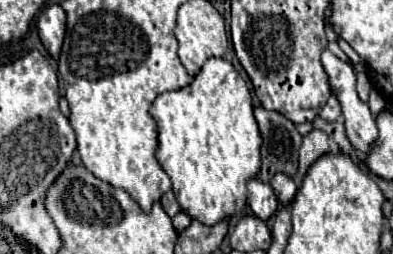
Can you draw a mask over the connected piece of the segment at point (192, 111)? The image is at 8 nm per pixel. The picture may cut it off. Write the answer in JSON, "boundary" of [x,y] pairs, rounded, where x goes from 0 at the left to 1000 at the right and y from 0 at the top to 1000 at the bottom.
{"boundary":[[[534,224],[478,343],[402,374],[382,421],[382,445],[402,484],[397,618],[438,705],[438,752],[458,799],[458,823],[519,886],[545,886],[611,839],[631,776],[626,720],[662,673],[667,539],[646,469],[636,350],[595,256],[565,224]]]}

